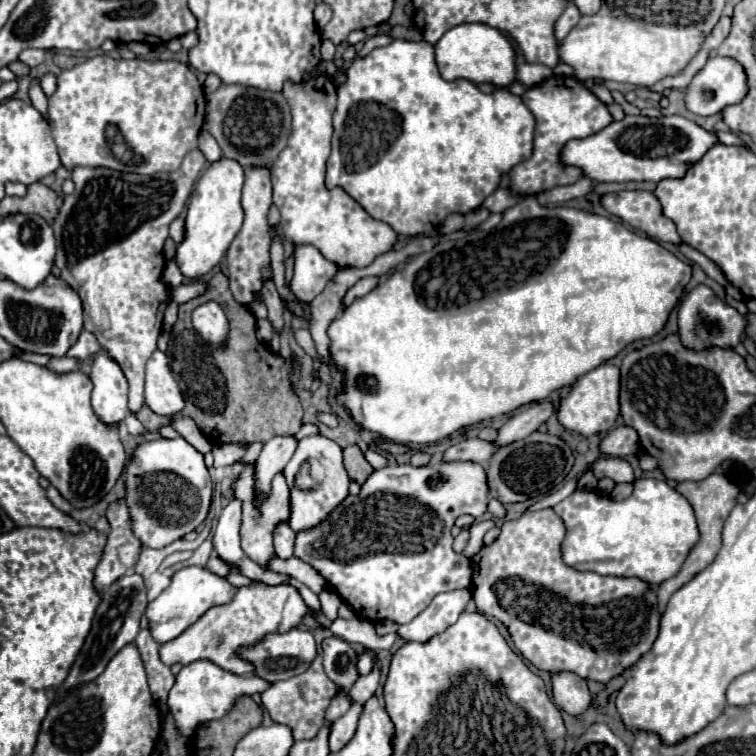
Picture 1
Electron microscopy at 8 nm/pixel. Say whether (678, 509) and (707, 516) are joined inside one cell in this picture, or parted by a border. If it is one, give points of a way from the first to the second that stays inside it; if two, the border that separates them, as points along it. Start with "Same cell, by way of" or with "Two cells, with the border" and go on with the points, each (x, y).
Two cells, with the border (689, 553), (689, 549), (692, 549), (693, 545), (696, 545), (696, 542), (699, 540), (697, 520), (695, 515), (693, 515), (692, 505), (675, 488)

